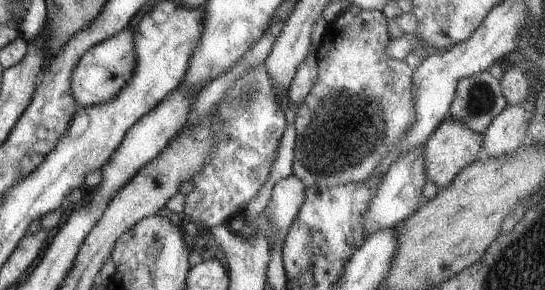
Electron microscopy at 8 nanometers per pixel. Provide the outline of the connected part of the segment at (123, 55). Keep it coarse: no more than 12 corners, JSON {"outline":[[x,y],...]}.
{"outline":[[135,30],[87,49],[71,74],[78,107],[106,103],[133,75]]}

